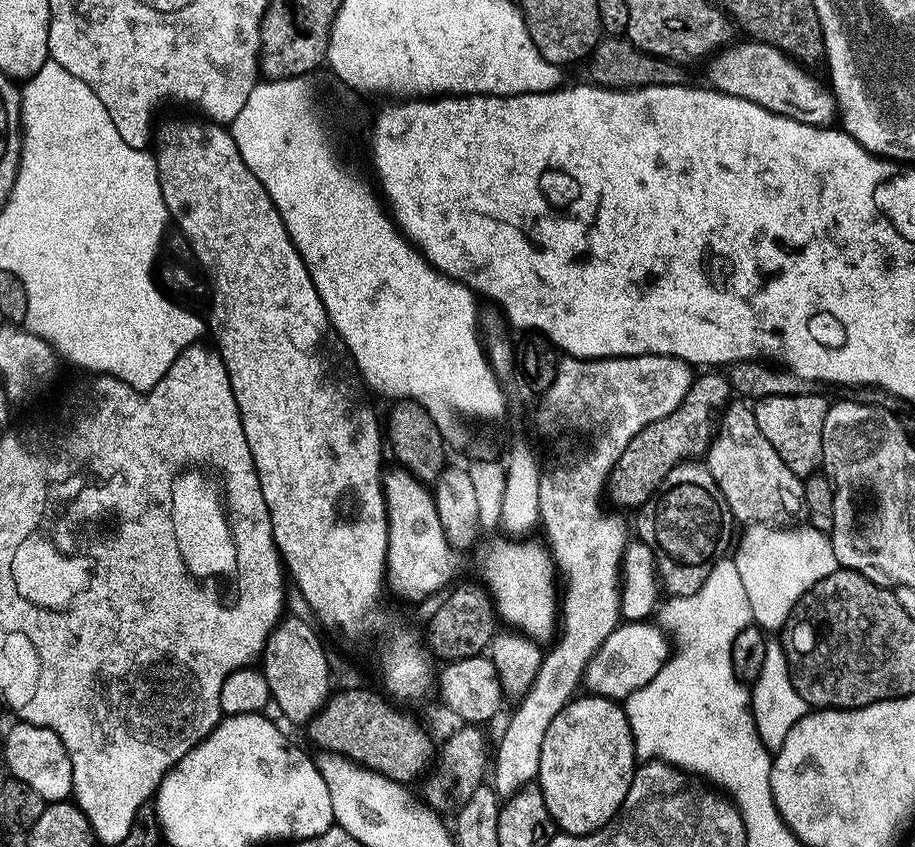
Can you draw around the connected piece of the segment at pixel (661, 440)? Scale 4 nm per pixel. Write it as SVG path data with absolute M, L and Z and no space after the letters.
M693 379L692 388L686 394L682 406L678 406L678 410L674 410L674 414L646 426L646 430L642 430L642 434L638 434L638 438L634 438L634 442L630 442L630 446L626 446L626 454L622 454L618 466L612 472L610 481L610 500L612 496L613 502L618 506L616 508L620 510L626 510L622 508L633 508L633 510L643 508L644 503L656 493L658 486L662 486L662 482L666 482L666 474L670 474L670 470L689 462L699 461L712 444L712 438L718 427L718 414L723 413L729 402L730 385L727 379Z

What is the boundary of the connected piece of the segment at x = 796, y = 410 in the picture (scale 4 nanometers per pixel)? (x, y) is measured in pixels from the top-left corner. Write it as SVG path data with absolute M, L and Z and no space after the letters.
M815 394L766 398L755 405L758 430L766 434L766 442L778 450L778 458L782 458L782 462L790 466L798 477L815 476L821 471L824 463L824 427L829 407L829 401Z

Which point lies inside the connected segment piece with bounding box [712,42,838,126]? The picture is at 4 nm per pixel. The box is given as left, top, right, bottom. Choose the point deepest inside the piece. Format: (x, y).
(760, 73)

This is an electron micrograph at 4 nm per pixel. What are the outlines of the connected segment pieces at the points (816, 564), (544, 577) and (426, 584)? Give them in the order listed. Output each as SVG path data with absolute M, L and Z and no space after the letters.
M753 524L738 542L734 559L741 575L742 586L750 599L752 618L766 632L781 631L788 623L796 604L818 582L839 571L831 537L811 526L783 528L775 525Z
M512 540L494 541L488 556L480 560L483 583L490 593L497 617L512 627L509 629L535 642L551 641L557 635L558 597L548 577L548 560L550 553L543 543L515 544Z
M403 468L393 469L383 477L384 499L388 501L387 583L404 600L424 600L455 578L456 556L439 521L435 495Z

